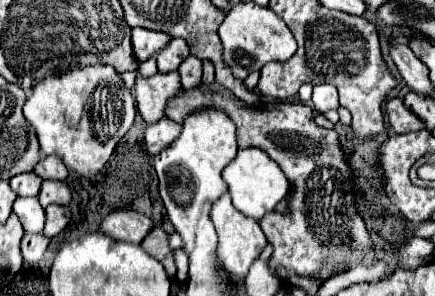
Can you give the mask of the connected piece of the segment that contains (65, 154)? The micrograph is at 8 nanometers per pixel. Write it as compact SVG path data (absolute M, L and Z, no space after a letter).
M108 64L74 68L62 76L46 76L24 104L24 116L36 130L42 156L58 156L78 176L96 176L134 122L134 98Z

